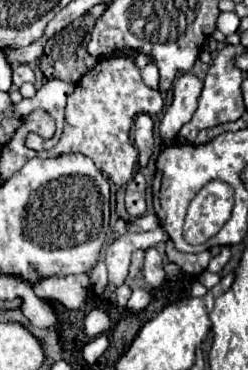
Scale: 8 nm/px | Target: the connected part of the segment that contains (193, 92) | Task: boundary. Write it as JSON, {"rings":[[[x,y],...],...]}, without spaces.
{"rings":[[[185,73],[175,81],[173,103],[167,107],[159,125],[159,137],[163,145],[173,143],[181,127],[193,117],[199,93],[201,93],[201,81],[193,73]]]}

